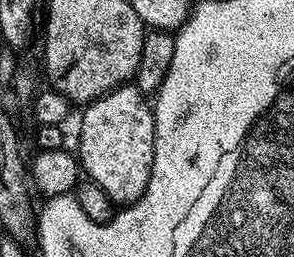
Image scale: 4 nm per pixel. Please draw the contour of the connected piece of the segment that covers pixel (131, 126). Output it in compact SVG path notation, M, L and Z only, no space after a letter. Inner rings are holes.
M122 86L114 92L108 92L94 100L84 109L81 116L81 129L77 132L77 148L75 155L79 161L79 168L85 172L90 181L99 185L103 194L113 200L114 205L128 206L136 202L147 190L147 182L151 178L151 166L155 154L155 122L153 109L146 93L140 92L135 86Z

